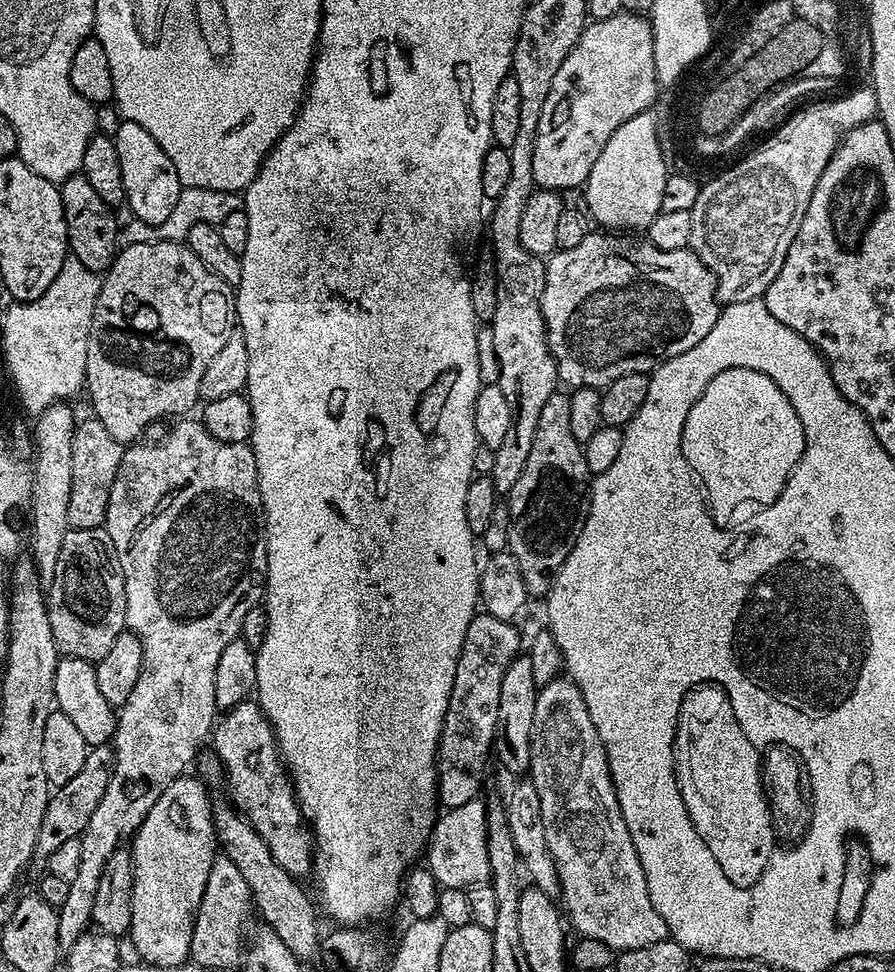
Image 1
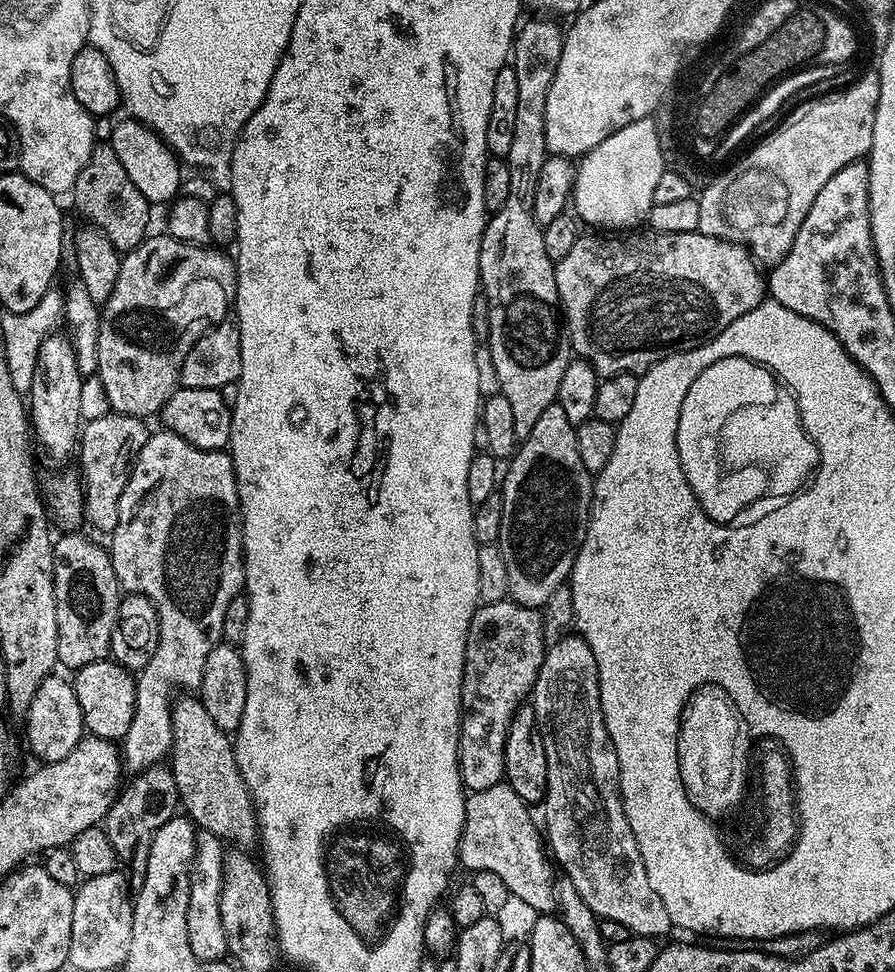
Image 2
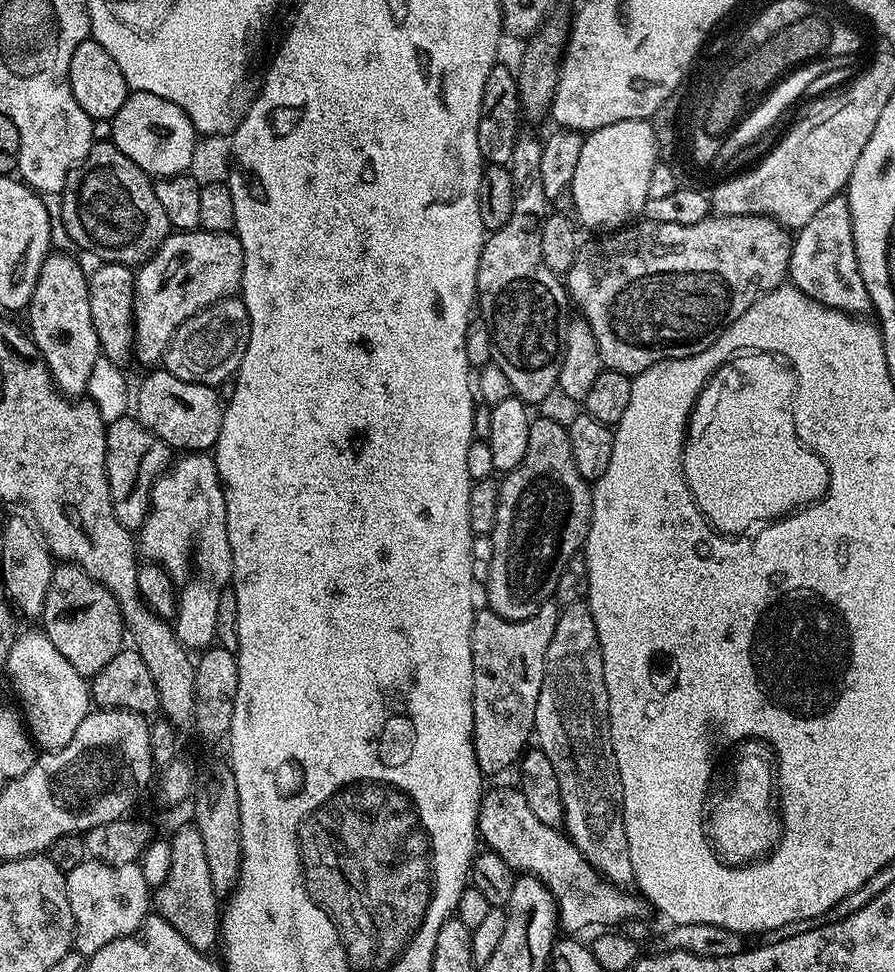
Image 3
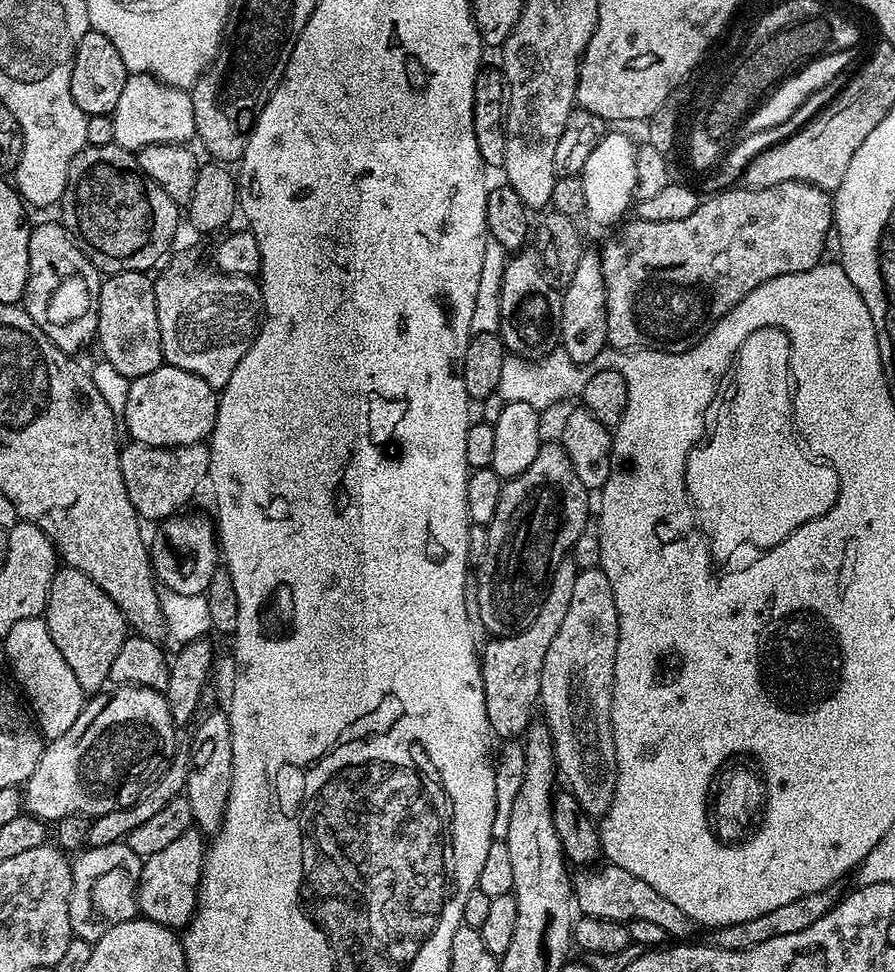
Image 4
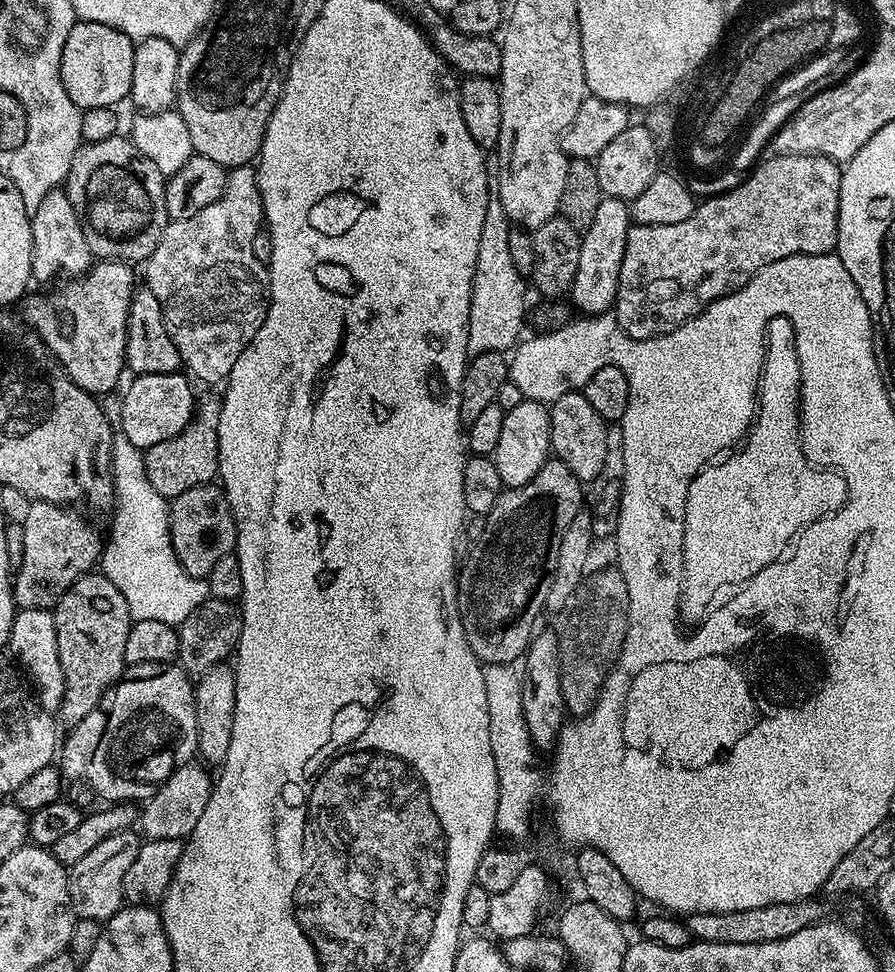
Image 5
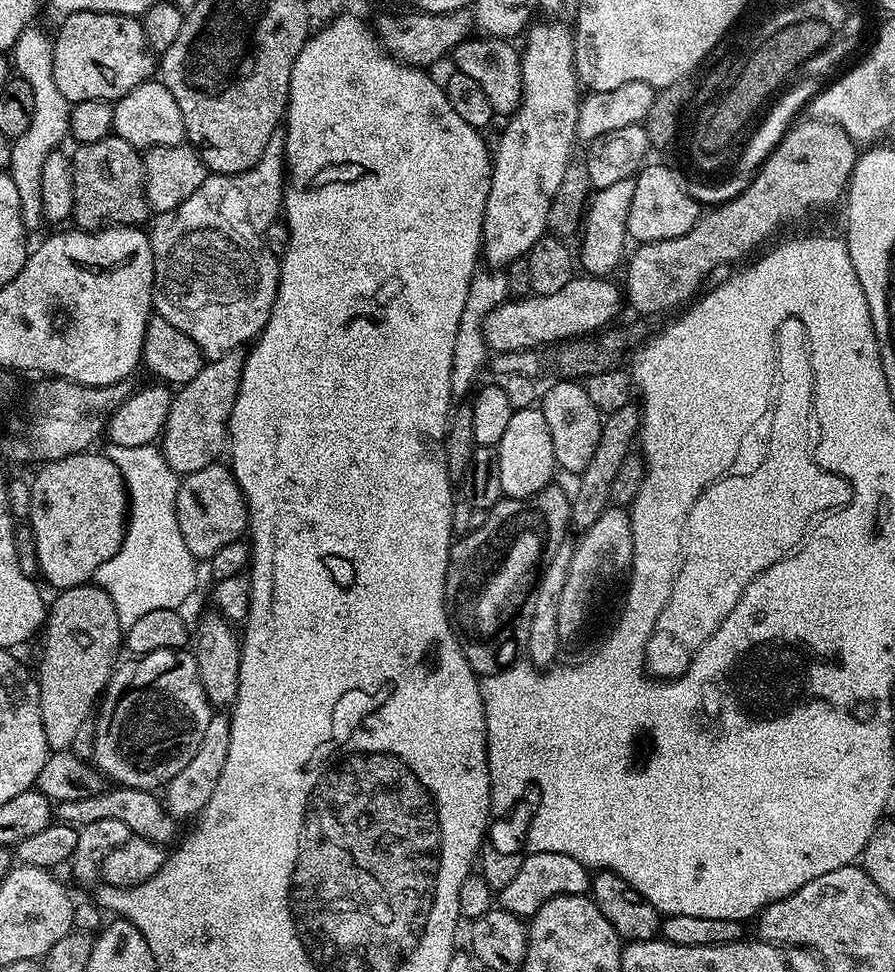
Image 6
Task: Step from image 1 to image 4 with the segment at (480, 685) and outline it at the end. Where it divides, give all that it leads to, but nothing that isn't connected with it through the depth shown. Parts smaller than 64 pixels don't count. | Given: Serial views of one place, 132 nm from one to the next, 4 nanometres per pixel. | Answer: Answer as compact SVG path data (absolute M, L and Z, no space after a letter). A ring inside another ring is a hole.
M566 558L558 562L552 580L548 583L548 593L538 618L530 622L522 631L511 636L497 636L489 639L489 644L482 648L480 673L486 694L486 718L492 727L493 737L508 742L513 738L523 737L533 723L532 711L537 711L542 682L542 662L546 662L546 650L558 634L558 626L566 619L566 610L570 606L570 597L574 594L574 582L578 569L575 562Z

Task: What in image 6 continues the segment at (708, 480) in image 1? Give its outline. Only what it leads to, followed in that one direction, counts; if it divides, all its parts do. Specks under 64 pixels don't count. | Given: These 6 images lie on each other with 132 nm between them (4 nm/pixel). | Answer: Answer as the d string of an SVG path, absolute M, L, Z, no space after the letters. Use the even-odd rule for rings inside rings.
M793 316L783 320L776 331L776 380L783 382L783 395L780 396L780 407L777 408L771 460L748 479L728 480L728 483L716 485L708 495L700 495L698 502L694 502L690 510L682 555L670 580L668 601L666 606L662 606L662 614L658 614L654 630L650 634L650 642L646 644L644 666L653 677L674 680L682 675L698 649L712 637L718 626L722 626L730 610L734 610L746 586L750 586L750 582L765 568L775 568L778 561L795 552L809 535L810 525L817 517L842 508L852 501L852 485L843 476L839 476L837 472L833 476L824 476L824 472L816 472L816 468L812 468L812 345L806 326Z

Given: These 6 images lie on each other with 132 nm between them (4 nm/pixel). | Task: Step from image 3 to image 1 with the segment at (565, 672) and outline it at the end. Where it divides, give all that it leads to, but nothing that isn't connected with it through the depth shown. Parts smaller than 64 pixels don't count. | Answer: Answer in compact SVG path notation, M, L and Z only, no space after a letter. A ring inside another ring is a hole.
M558 678L543 685L536 693L530 778L538 790L538 799L542 801L546 846L550 846L550 854L558 870L559 899L567 923L571 927L573 924L581 937L598 939L616 954L669 939L662 914L658 914L658 910L654 910L654 902L650 902L646 874L642 870L638 850L634 850L634 838L630 838L630 830L626 830L626 818L622 818L622 810L618 806L604 743L602 738L598 738L598 730L594 730L594 721L590 719L582 690L570 678Z

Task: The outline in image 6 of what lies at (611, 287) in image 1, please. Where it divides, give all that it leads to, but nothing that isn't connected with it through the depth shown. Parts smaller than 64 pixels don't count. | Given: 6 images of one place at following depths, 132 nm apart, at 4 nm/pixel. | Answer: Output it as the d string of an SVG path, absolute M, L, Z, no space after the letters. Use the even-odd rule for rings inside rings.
M811 118L802 120L789 127L779 144L764 159L749 185L736 197L709 207L693 228L686 230L686 234L669 240L640 244L637 252L627 257L626 267L623 269L625 272L622 292L627 303L628 300L632 303L634 311L641 312L644 316L660 316L663 312L675 313L683 309L705 287L708 275L718 266L735 265L735 260L747 261L753 255L751 252L755 248L763 249L765 247L763 244L783 224L792 224L795 220L802 219L807 212L812 212L815 208L824 208L827 204L834 203L839 196L841 199L845 195L852 178L852 168L858 159L857 141L850 139L837 124L828 124L824 120Z

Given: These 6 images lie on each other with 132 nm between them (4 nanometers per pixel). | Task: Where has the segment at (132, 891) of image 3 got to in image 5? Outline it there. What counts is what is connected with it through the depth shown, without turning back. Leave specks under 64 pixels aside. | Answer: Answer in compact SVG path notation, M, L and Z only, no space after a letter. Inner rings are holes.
M135 831L119 832L106 838L106 842L98 842L98 846L94 846L94 850L90 850L90 854L86 854L86 858L71 865L68 873L68 889L72 910L79 919L103 922L120 911L125 903L126 870L130 870L130 862L134 862L134 858L138 858L141 843L141 837Z

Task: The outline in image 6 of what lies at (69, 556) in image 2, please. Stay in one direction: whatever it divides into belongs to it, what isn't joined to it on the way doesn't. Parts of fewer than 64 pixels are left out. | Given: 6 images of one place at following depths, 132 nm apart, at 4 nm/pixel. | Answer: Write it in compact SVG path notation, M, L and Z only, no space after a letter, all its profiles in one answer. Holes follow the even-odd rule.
M95 583L79 584L65 588L56 601L51 601L46 623L42 628L44 636L44 657L40 660L38 683L40 686L40 709L42 710L42 730L46 730L46 742L49 749L68 750L74 739L74 733L83 720L91 717L94 707L108 687L108 681L114 675L112 667L116 664L116 655L122 652L122 629L118 610L105 588L97 588Z

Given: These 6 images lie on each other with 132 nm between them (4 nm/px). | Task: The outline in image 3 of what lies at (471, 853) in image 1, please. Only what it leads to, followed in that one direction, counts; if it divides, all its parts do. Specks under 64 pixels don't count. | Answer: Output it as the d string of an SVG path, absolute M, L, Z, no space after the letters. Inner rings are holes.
M489 787L480 797L476 826L479 839L488 843L485 844L487 851L498 853L518 874L538 878L548 887L556 899L559 927L568 931L565 933L580 934L576 932L583 928L596 927L596 930L600 930L605 926L618 926L627 920L639 920L645 915L645 901L635 891L611 884L596 872L561 829L546 826L546 822L541 822L531 812L519 787Z

